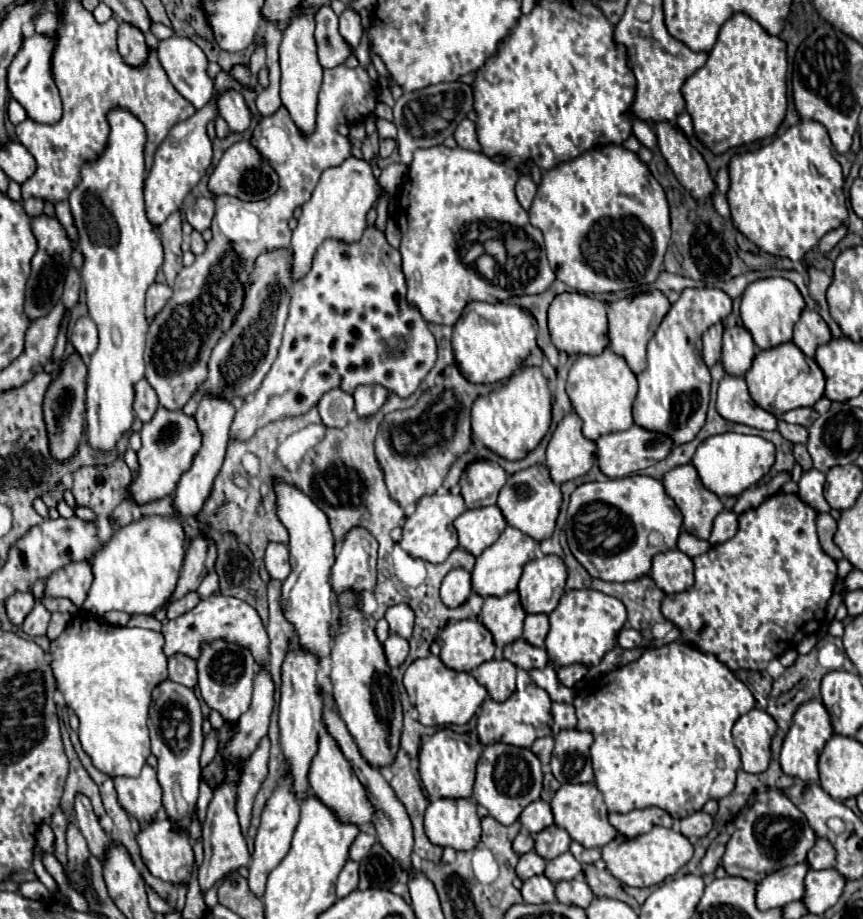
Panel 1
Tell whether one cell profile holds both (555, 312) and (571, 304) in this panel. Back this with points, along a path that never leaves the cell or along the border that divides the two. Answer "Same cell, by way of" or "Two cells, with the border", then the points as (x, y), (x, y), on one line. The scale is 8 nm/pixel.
Same cell, by way of (564, 312)

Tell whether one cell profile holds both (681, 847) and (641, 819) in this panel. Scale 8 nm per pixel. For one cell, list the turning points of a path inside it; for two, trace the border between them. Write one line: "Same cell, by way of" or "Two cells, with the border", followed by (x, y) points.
Two cells, with the border (617, 836), (633, 839), (638, 835), (649, 833), (654, 827), (657, 826), (667, 828), (675, 827)

